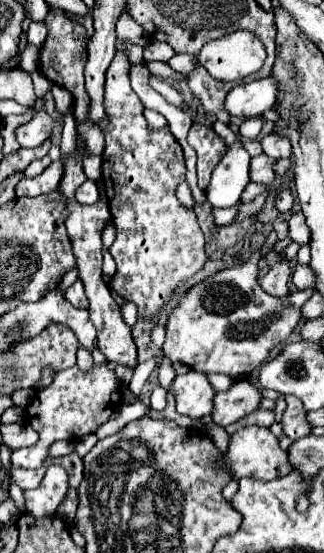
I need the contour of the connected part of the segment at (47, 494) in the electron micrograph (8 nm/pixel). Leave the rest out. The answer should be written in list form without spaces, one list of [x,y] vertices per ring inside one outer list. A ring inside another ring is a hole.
[[[49,465],[41,485],[37,489],[24,491],[25,499],[27,499],[27,513],[31,513],[33,517],[45,517],[47,513],[55,513],[65,493],[67,493],[67,471],[59,465]]]

